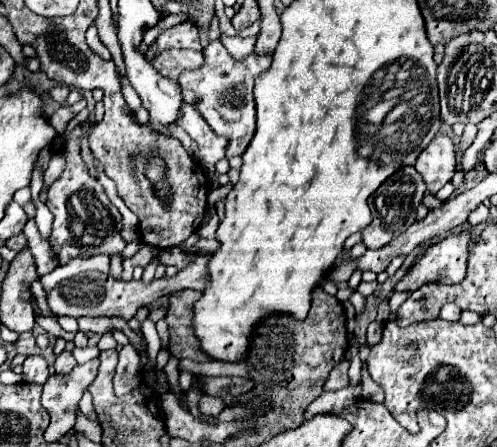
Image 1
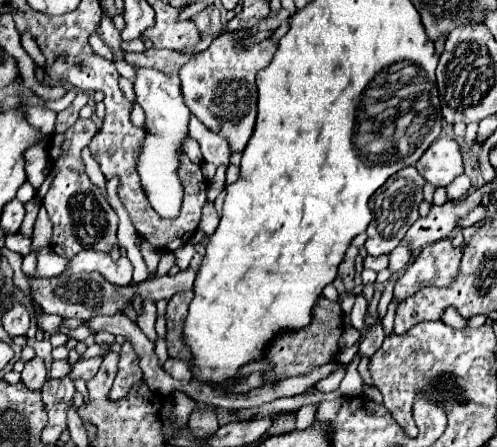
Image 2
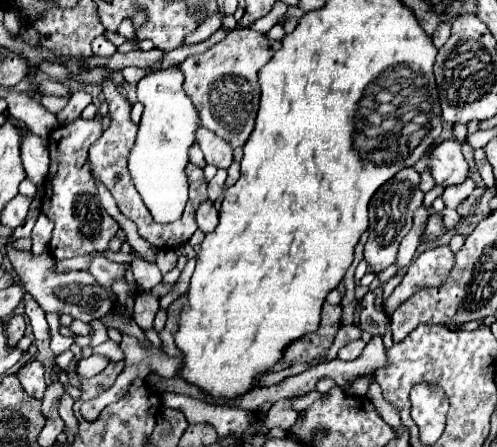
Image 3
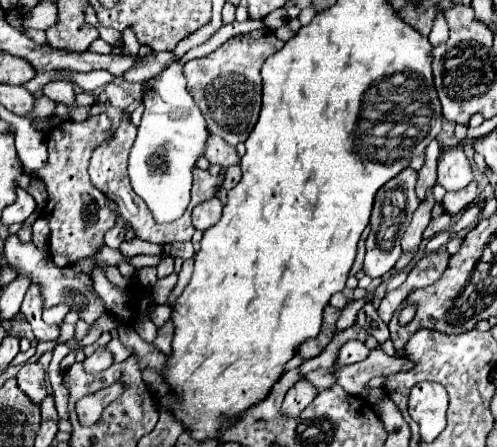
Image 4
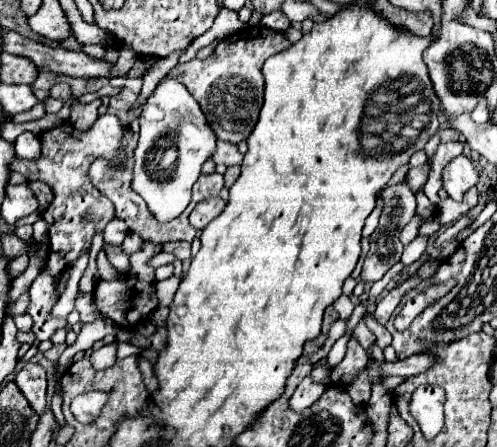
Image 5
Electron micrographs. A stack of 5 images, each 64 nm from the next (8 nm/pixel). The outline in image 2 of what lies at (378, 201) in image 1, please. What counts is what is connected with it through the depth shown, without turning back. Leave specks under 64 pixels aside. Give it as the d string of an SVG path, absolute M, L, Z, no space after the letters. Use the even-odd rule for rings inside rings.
M412 166L412 168L404 168L404 170L396 172L396 176L392 176L392 180L388 180L388 190L384 190L384 188L376 190L376 194L370 200L372 222L366 230L368 240L364 244L366 252L370 256L390 254L398 246L398 240L404 236L404 232L420 218L418 216L418 206L422 202L422 186L424 186L424 180L416 172L416 168Z

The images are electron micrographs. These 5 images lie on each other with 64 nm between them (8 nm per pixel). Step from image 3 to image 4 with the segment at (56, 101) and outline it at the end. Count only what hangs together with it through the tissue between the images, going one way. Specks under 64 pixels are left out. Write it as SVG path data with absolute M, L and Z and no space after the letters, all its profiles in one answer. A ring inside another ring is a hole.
M42 96L42 98L38 98L36 104L34 104L34 114L36 114L36 116L52 116L54 110L56 110L56 106L58 106L58 102Z

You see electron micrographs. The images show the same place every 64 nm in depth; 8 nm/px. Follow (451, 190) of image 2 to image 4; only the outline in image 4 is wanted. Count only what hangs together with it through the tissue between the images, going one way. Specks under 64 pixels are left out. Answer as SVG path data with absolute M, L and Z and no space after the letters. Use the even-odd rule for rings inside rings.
M471 182L468 186L458 192L447 192L443 198L443 209L448 214L458 214L460 210L466 209L478 198L477 184Z

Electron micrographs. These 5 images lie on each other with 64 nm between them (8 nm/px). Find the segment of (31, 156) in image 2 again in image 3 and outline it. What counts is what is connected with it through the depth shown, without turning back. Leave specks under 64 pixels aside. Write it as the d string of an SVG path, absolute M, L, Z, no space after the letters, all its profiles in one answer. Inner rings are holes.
M26 134L26 138L20 144L22 150L22 162L24 162L24 170L28 174L28 180L38 184L44 184L46 176L48 176L48 166L50 166L50 158L48 158L48 142L44 138L38 138L34 134Z

